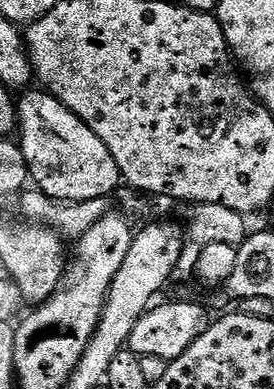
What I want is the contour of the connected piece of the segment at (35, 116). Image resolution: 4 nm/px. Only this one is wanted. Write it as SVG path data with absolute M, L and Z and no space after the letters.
M30 89L25 92L23 99L17 100L18 125L17 134L22 134L20 146L27 161L29 178L37 190L47 197L60 203L78 203L92 201L93 198L106 199L120 184L120 172L112 153L108 153L108 145L88 129L88 125L76 113L72 113L65 105L45 89Z

